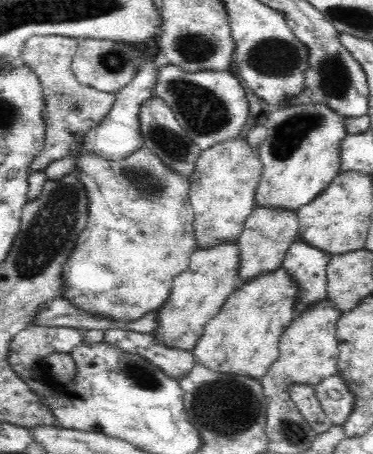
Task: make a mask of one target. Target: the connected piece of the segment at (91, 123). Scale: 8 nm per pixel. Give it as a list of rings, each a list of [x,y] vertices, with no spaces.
[[[35,35],[25,41],[22,63],[29,66],[42,83],[46,120],[45,145],[29,167],[29,175],[35,171],[45,171],[52,161],[71,155],[73,147],[79,146],[75,135],[83,135],[98,127],[114,104],[116,92],[99,92],[87,84],[81,84],[73,74],[72,60],[78,51],[79,40],[61,35]]]

